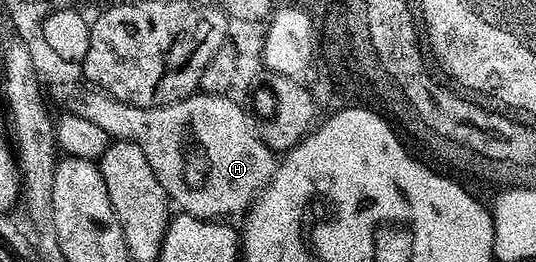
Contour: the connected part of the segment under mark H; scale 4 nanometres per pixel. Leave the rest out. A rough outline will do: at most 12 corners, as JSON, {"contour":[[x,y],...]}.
{"contour":[[57,61],[52,94],[142,148],[173,207],[243,215],[277,155],[230,96],[131,106]]}

